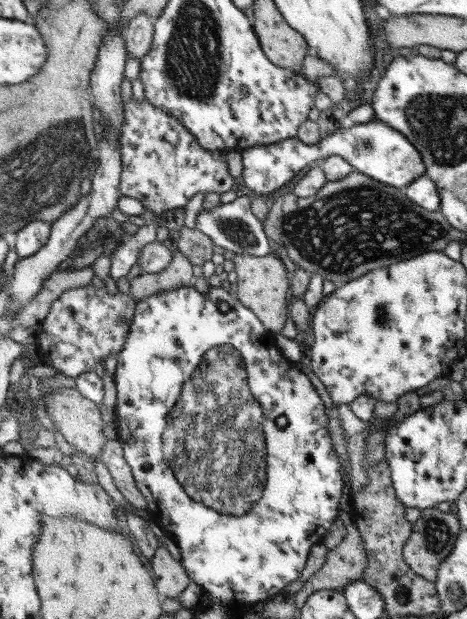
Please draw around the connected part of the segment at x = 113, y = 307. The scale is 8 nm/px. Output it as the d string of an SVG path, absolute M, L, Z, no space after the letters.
M94 282L70 289L54 302L51 312L43 321L42 330L35 334L38 354L39 351L45 353L58 372L74 378L96 370L108 356L117 358L125 349L138 304L132 293L117 291L110 294L105 285L98 287Z

